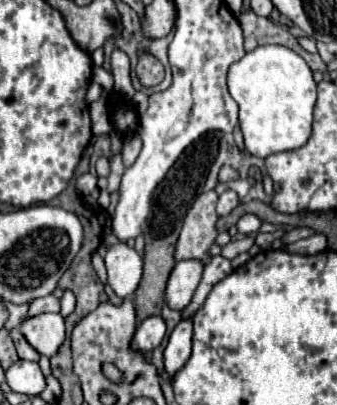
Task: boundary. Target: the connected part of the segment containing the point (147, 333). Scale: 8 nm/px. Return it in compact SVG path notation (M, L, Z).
M149 316L139 324L133 344L137 348L141 348L143 352L151 352L161 344L161 340L165 336L165 330L167 330L167 326L165 326L163 316Z

